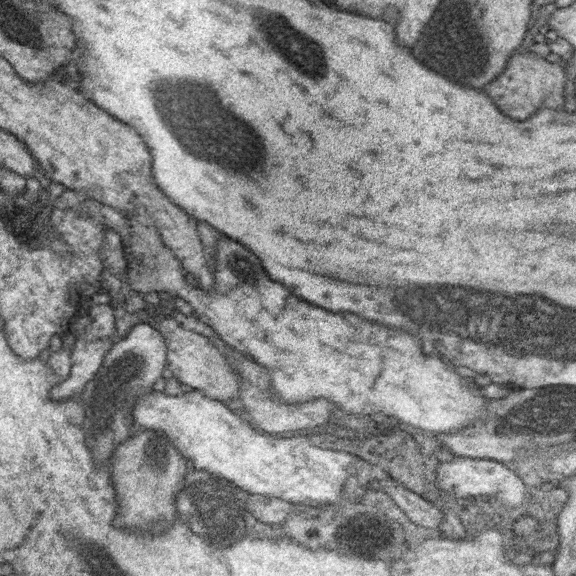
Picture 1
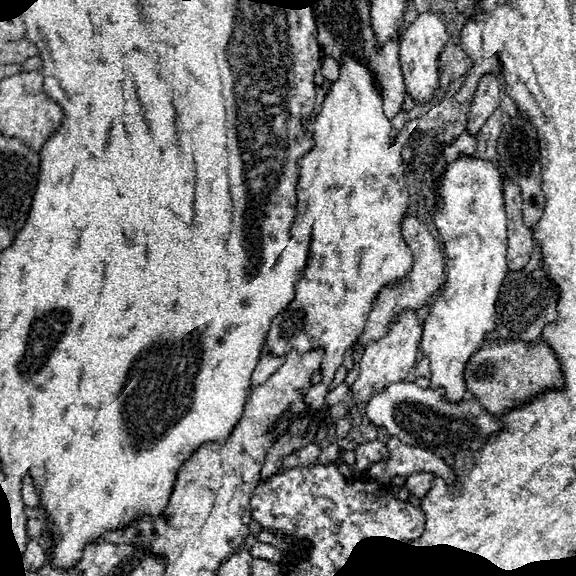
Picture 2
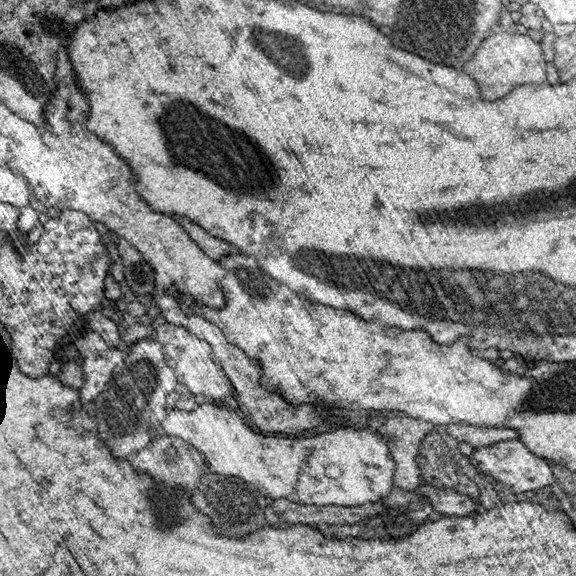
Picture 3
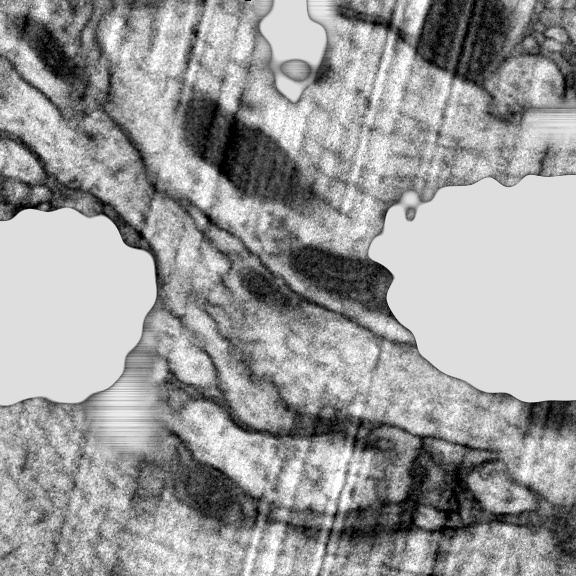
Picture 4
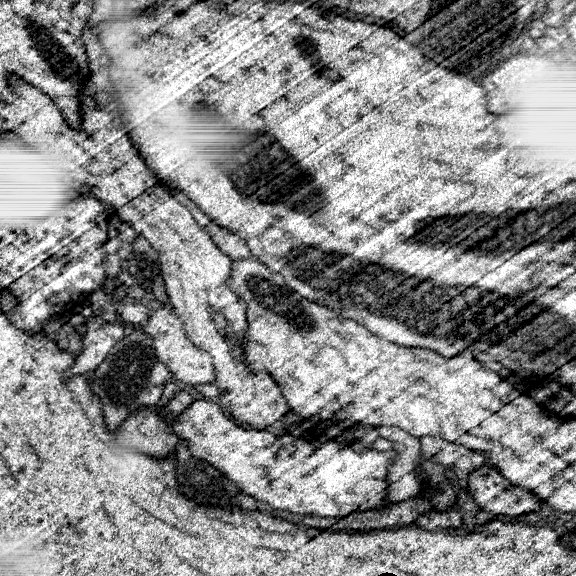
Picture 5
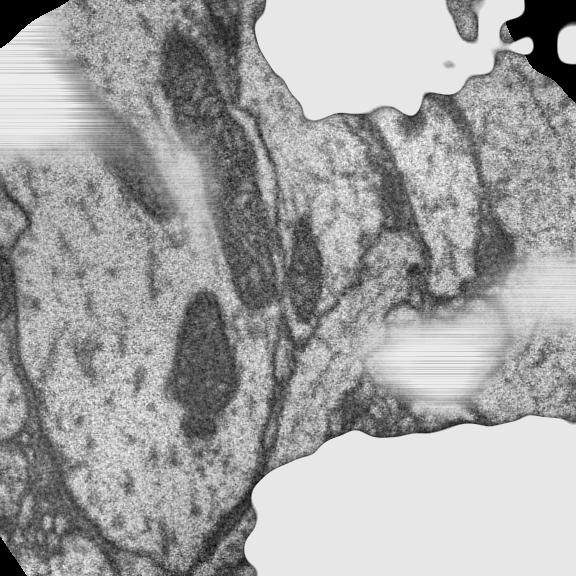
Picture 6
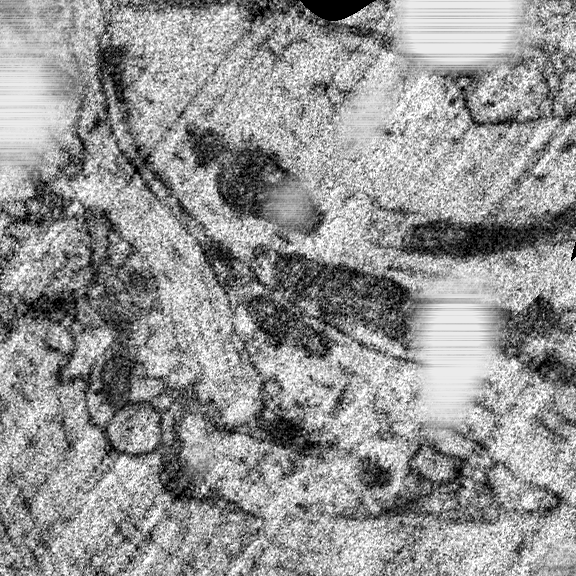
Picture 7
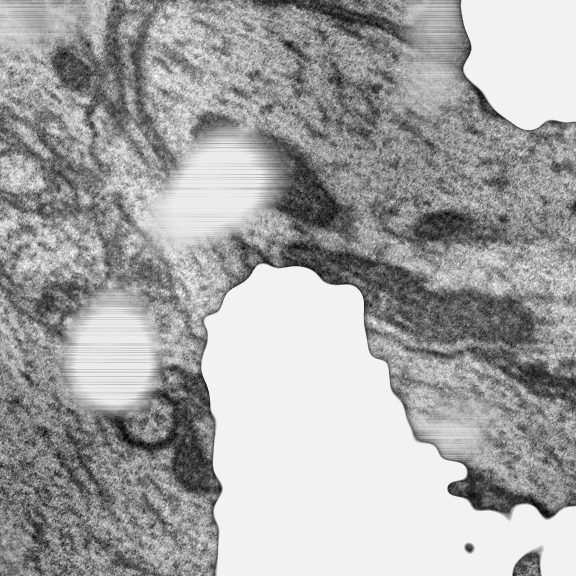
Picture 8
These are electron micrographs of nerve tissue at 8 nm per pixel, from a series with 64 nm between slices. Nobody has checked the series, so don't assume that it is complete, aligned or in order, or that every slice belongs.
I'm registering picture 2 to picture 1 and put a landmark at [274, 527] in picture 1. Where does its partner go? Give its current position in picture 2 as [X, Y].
[534, 239]

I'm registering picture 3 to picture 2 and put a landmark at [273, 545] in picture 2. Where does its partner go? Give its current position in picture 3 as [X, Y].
[29, 227]

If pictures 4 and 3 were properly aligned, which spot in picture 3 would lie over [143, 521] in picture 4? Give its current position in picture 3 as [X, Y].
[166, 534]

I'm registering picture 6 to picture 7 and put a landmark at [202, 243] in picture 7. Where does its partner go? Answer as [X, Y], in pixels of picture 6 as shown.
[283, 378]

